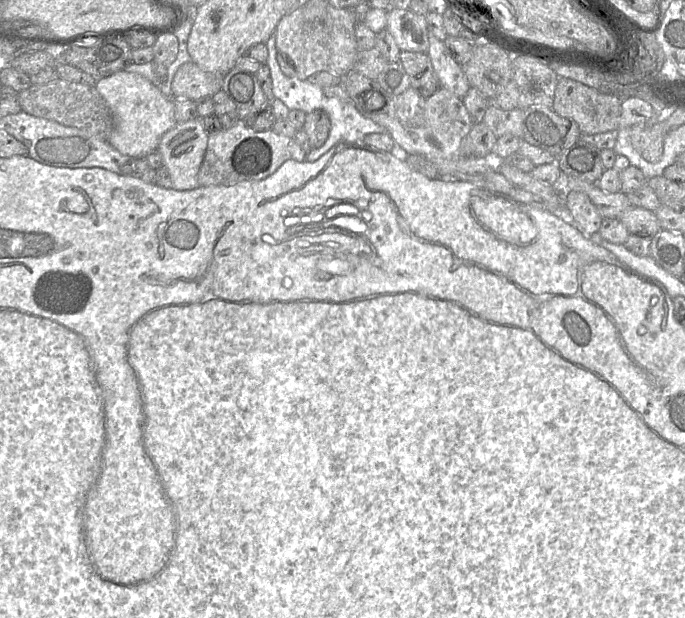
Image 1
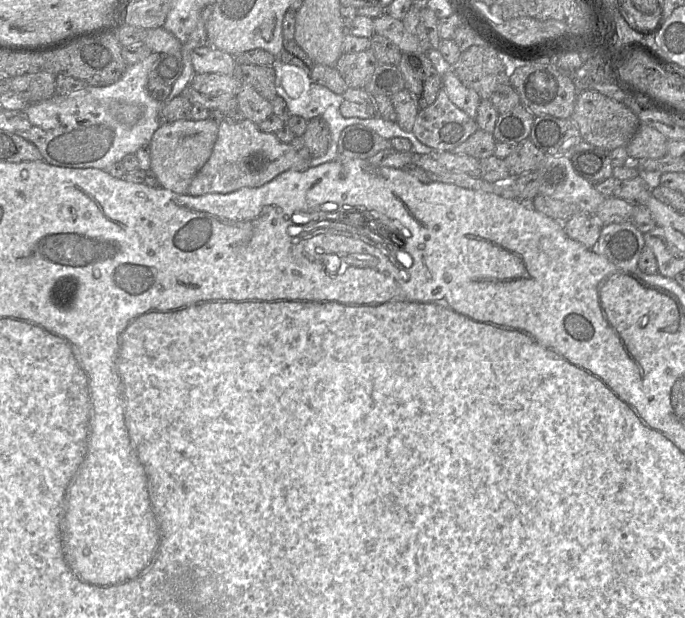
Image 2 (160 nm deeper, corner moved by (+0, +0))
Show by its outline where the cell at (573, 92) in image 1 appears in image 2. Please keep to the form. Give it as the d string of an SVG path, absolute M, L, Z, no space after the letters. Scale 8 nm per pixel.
M590 90L578 92L571 120L580 131L583 142L609 151L626 147L640 125L638 116L631 108L597 91Z

